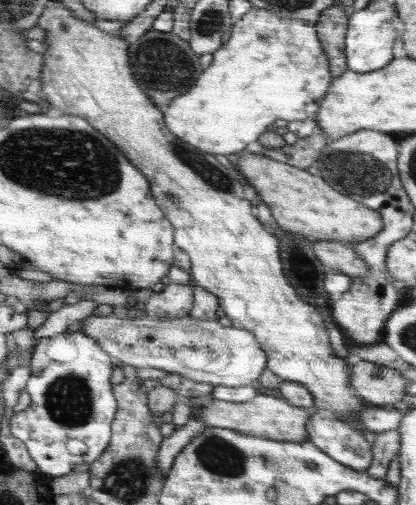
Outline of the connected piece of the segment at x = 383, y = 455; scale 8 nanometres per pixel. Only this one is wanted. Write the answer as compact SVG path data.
M389 430L375 435L374 443L372 443L374 458L372 458L372 464L366 470L370 477L374 477L374 479L384 479L386 477L390 461L398 455L399 439L399 433L396 430Z

